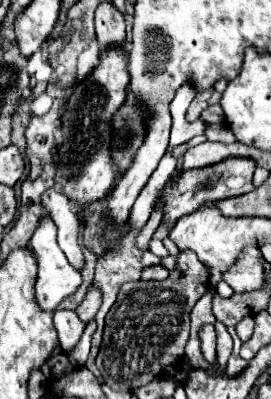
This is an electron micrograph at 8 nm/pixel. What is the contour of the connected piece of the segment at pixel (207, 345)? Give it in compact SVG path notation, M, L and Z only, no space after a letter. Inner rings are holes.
M204 324L200 330L200 344L202 344L202 356L206 362L212 364L212 360L216 360L216 342L214 342L214 332L212 332L212 324Z

